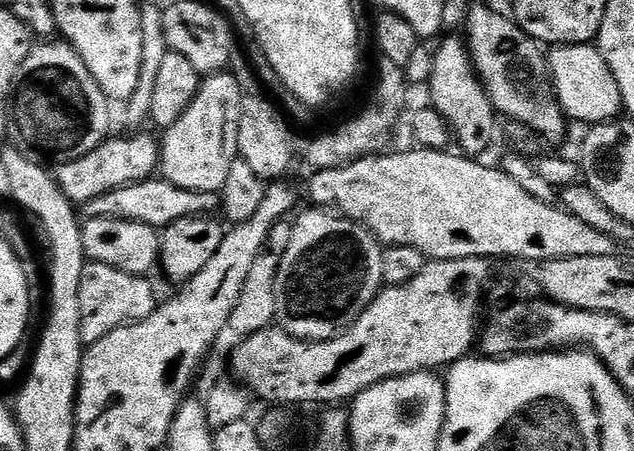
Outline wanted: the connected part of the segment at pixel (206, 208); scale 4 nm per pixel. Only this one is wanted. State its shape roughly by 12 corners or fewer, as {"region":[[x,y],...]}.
{"region":[[151,177],[84,204],[86,219],[161,229],[217,212],[217,191]]}

